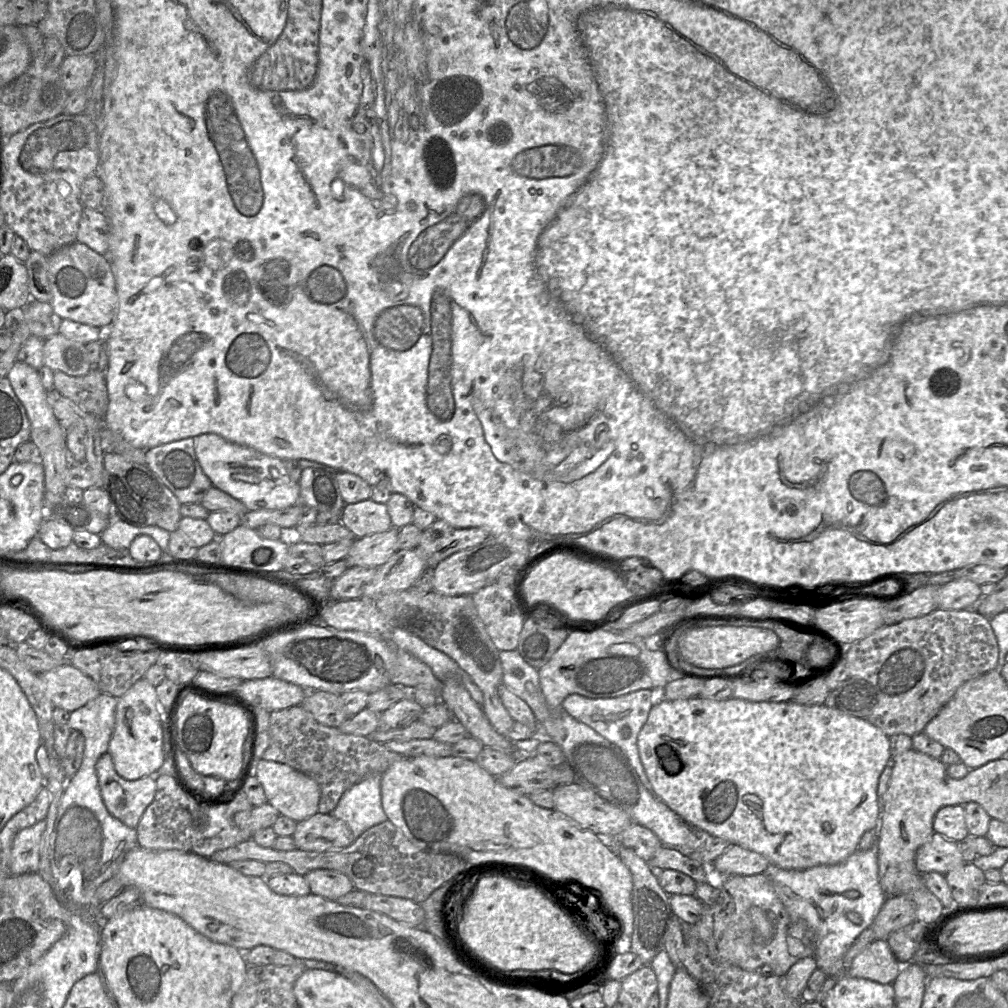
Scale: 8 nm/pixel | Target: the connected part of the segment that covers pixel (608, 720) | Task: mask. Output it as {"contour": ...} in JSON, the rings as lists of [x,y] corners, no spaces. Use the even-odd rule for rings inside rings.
{"contour":[[[642,689],[616,698],[599,699],[572,694],[566,697],[562,703],[562,709],[568,715],[591,727],[609,742],[621,748],[637,772],[640,781],[649,791],[653,791],[653,788],[639,756],[637,739],[640,730],[648,719],[650,710],[655,704],[654,693],[651,690]]]}

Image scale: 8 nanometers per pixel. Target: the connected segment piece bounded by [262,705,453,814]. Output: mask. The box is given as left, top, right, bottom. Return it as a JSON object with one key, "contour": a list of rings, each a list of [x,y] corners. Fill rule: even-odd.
{"contour":[[[302,705],[272,711],[267,731],[270,744],[262,759],[285,763],[313,778],[320,786],[318,812],[323,814],[332,813],[342,795],[353,785],[370,776],[382,775],[391,764],[404,757],[452,756],[453,744],[439,742],[433,738],[390,740],[382,744],[369,736],[345,734],[339,727],[319,723]]]}

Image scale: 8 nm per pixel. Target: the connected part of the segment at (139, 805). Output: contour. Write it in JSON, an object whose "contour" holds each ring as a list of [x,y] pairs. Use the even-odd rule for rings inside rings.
{"contour":[[[109,752],[100,756],[95,767],[100,794],[109,813],[125,825],[136,828],[145,809],[155,797],[156,780],[149,776],[137,780],[126,780],[122,778],[115,770],[112,756]]]}

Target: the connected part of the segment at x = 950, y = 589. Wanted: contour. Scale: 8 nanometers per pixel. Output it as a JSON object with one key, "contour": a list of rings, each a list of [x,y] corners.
{"contour":[[[955,579],[938,588],[938,607],[962,610],[976,605],[982,597],[980,586],[968,579]]]}

